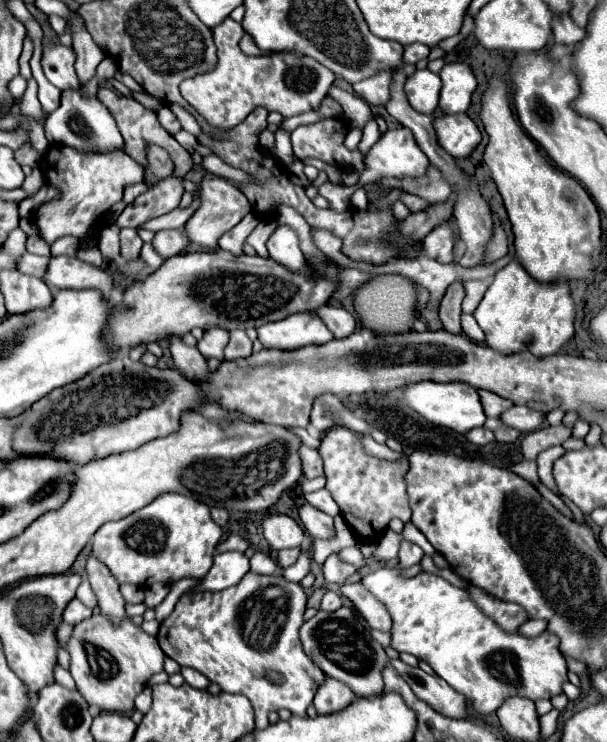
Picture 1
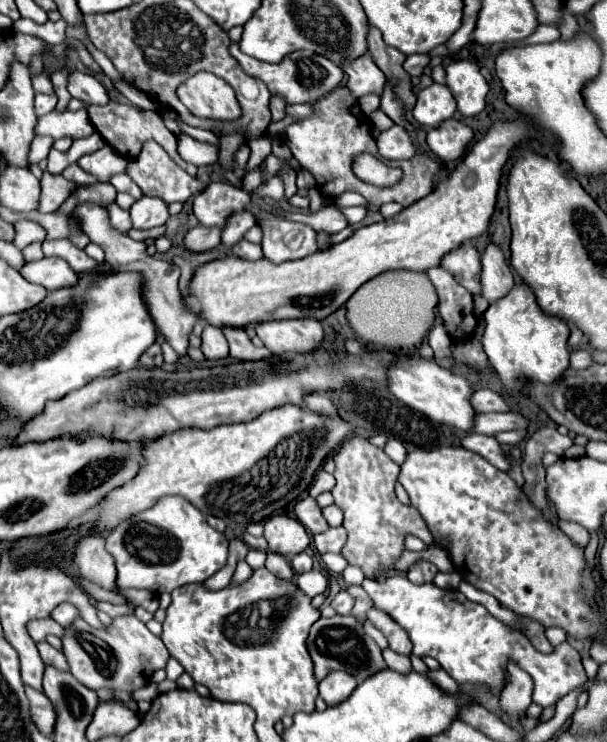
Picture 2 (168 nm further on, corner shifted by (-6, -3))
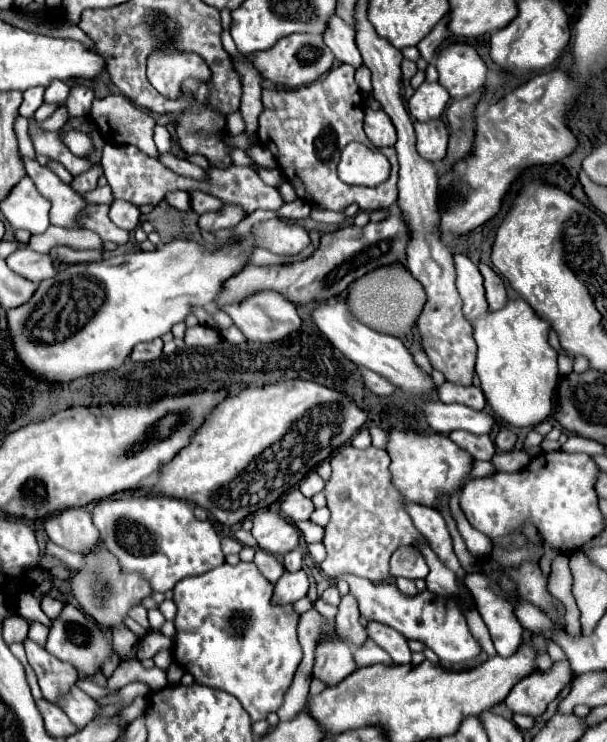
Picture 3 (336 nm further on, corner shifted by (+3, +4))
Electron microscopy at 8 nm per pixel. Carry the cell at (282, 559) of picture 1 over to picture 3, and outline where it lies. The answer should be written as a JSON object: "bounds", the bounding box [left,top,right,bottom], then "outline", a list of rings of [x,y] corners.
{"bounds":[283,548,303,572],"outline":[[[295,548],[295,550],[287,552],[287,554],[283,556],[283,566],[285,566],[285,570],[289,570],[289,572],[301,570],[301,558],[303,558],[301,548]]]}

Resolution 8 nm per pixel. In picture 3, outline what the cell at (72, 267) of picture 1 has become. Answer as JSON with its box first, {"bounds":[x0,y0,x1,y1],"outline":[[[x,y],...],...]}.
{"bounds":[7,248,55,282],"outline":[[[21,248],[21,250],[13,252],[7,258],[7,266],[31,282],[41,282],[45,278],[55,276],[55,266],[53,266],[51,254],[41,254],[31,248]]]}

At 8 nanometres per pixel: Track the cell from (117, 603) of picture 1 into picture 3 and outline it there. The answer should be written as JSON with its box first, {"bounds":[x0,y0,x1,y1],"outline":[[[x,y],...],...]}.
{"bounds":[45,508,99,554],"outline":[[[69,508],[59,516],[45,522],[49,538],[71,552],[89,554],[99,546],[99,532],[91,522],[91,514],[85,508]]]}

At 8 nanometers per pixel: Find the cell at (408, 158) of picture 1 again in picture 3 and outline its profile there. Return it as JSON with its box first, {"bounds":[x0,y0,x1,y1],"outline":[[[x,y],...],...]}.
{"bounds":[365,108,397,148],"outline":[[[369,108],[365,110],[365,134],[375,148],[395,146],[395,142],[397,142],[395,126],[383,110],[377,110],[377,112],[373,112]]]}

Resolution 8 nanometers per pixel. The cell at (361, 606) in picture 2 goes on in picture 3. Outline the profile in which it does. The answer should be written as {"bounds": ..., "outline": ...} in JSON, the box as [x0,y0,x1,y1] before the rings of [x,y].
{"bounds":[335,594,367,646],"outline":[[[345,594],[341,598],[335,624],[337,624],[337,632],[341,632],[341,636],[345,636],[355,646],[361,646],[367,638],[365,628],[359,624],[359,616],[361,614],[359,614],[357,598],[353,598],[353,594]]]}

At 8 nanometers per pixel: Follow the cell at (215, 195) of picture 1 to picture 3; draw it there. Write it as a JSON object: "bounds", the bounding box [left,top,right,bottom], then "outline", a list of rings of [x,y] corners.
{"bounds":[165,190,191,212],"outline":[[[177,190],[177,192],[171,192],[165,200],[167,200],[171,206],[175,206],[177,210],[181,210],[181,212],[191,212],[191,194],[189,194],[189,192]]]}

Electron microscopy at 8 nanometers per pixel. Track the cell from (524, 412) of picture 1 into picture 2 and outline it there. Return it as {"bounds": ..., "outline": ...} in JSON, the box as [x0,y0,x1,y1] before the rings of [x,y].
{"bounds":[474,411,528,437],"outline":[[[506,411],[506,413],[490,413],[490,415],[474,415],[474,433],[480,435],[490,435],[494,437],[496,433],[502,431],[512,431],[512,429],[526,429],[528,419],[520,415],[518,411]]]}

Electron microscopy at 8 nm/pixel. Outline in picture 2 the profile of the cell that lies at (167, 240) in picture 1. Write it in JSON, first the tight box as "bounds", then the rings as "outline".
{"bounds":[184,227,222,253],"outline":[[[194,227],[186,233],[186,239],[184,239],[184,247],[194,251],[194,253],[202,253],[202,251],[210,251],[210,249],[216,249],[222,241],[220,241],[220,227]]]}

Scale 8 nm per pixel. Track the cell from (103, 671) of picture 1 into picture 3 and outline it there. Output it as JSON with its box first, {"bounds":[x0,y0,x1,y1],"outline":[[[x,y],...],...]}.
{"bounds":[45,604,115,676],"outline":[[[67,604],[63,608],[63,612],[59,614],[59,618],[53,620],[51,630],[49,630],[49,640],[45,644],[45,650],[49,650],[55,658],[73,664],[79,672],[93,676],[95,672],[99,672],[99,668],[103,666],[103,662],[115,654],[113,644],[107,638],[107,632],[87,614],[83,614],[79,608],[75,608],[73,604]]]}

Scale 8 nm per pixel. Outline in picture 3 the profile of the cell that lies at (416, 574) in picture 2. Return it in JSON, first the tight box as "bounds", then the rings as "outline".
{"bounds":[395,578,425,594],"outline":[[[397,578],[395,580],[397,582],[397,586],[401,588],[401,592],[405,592],[405,594],[417,594],[417,592],[421,592],[421,590],[425,590],[425,580],[409,580],[409,578]]]}

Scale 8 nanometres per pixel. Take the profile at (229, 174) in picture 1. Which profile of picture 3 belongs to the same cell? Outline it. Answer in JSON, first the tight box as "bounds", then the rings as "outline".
{"bounds":[259,168,285,187],"outline":[[[275,168],[275,170],[261,170],[259,176],[261,176],[261,180],[263,180],[265,184],[271,184],[273,187],[278,187],[281,182],[285,182],[283,172],[281,172],[279,168]]]}

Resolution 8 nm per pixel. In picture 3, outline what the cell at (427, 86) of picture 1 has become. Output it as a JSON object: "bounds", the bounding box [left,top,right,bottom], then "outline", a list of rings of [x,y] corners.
{"bounds":[407,82,449,122],"outline":[[[423,82],[409,98],[407,110],[415,120],[427,122],[431,118],[441,118],[447,108],[447,102],[449,92],[445,92],[439,82]]]}

